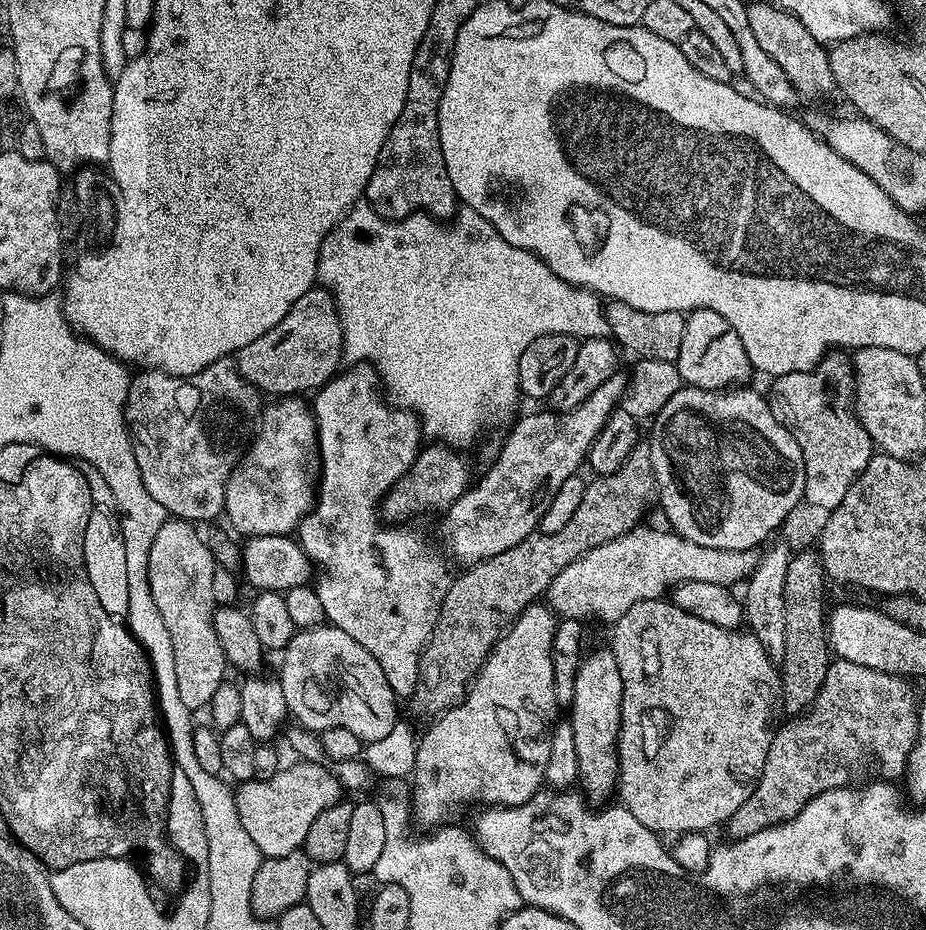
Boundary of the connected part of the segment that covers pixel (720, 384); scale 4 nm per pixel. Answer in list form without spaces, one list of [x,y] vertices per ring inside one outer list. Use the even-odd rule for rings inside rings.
[[[695,308],[685,315],[682,346],[674,363],[680,371],[681,381],[694,388],[727,390],[747,385],[751,381],[748,379],[754,376],[746,346],[742,346],[742,338],[738,338],[738,330],[734,330],[722,314],[714,314],[714,310],[705,308]]]

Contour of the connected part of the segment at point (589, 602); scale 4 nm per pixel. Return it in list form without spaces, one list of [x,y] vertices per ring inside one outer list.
[[[637,526],[625,536],[614,538],[586,554],[582,554],[554,582],[550,582],[546,593],[546,603],[557,617],[566,620],[587,621],[587,616],[596,620],[605,620],[608,626],[616,623],[618,618],[630,610],[639,600],[659,600],[669,590],[682,582],[714,582],[725,586],[736,586],[736,583],[747,581],[752,571],[760,562],[761,553],[755,548],[750,550],[718,550],[710,546],[698,546],[698,542],[690,542],[676,535],[671,530],[659,532],[656,528]]]

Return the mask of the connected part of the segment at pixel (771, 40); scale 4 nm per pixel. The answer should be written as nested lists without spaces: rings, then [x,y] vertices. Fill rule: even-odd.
[[[752,2],[748,4],[748,17],[754,39],[762,45],[762,50],[766,50],[766,54],[770,54],[770,58],[774,58],[774,62],[778,62],[779,69],[786,74],[786,78],[790,78],[790,82],[801,97],[824,96],[828,91],[830,93],[833,91],[828,48],[819,44],[814,34],[810,34],[810,30],[806,30],[806,26],[802,26],[802,22],[794,18],[794,14],[790,14],[776,2],[772,4]]]

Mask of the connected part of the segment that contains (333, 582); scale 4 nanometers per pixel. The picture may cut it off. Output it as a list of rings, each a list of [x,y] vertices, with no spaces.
[[[365,362],[347,370],[317,388],[310,400],[310,409],[316,419],[318,491],[312,511],[307,512],[300,522],[298,543],[318,569],[314,587],[322,602],[325,621],[338,630],[346,630],[358,646],[366,646],[366,650],[374,654],[378,666],[382,666],[390,690],[394,690],[398,698],[408,698],[416,689],[420,654],[434,630],[454,572],[444,561],[445,553],[439,547],[436,549],[427,544],[408,526],[383,528],[380,525],[376,507],[381,507],[383,496],[412,469],[412,463],[422,451],[420,417],[409,409],[388,403],[382,395],[380,377],[371,364]]]

